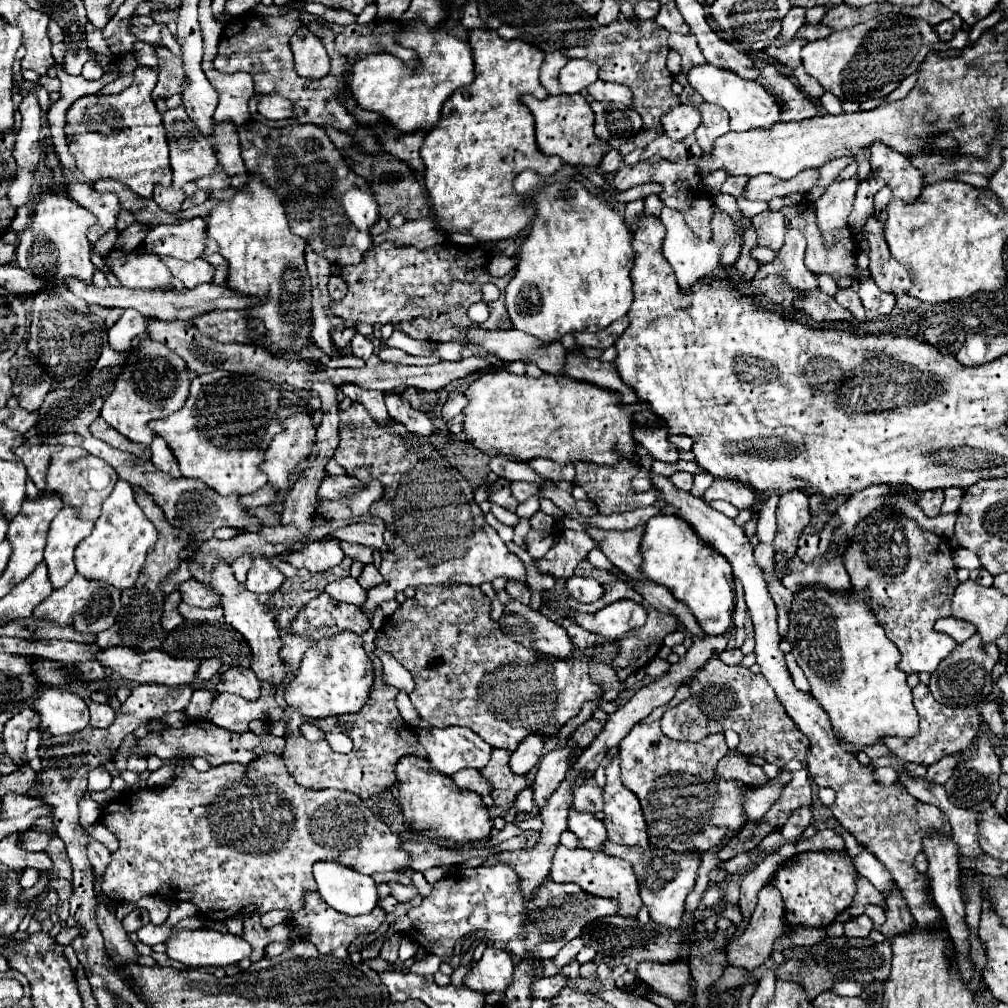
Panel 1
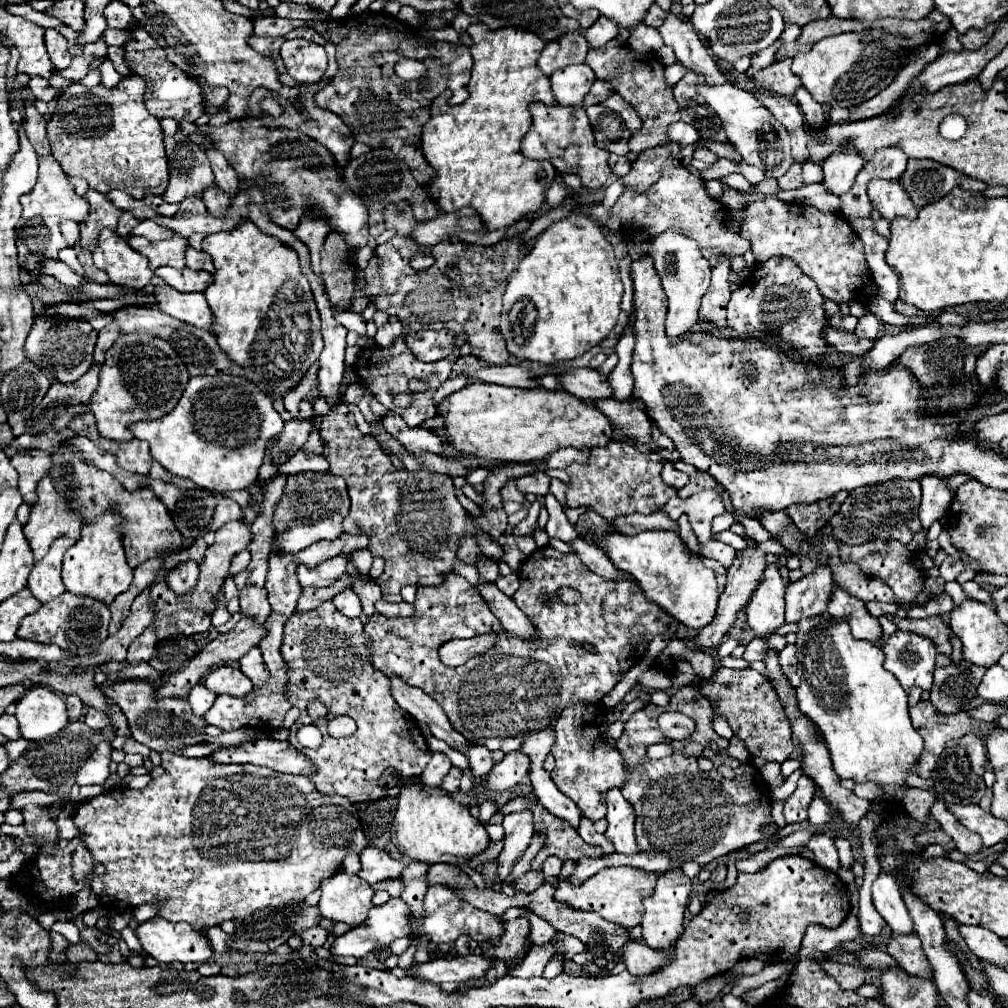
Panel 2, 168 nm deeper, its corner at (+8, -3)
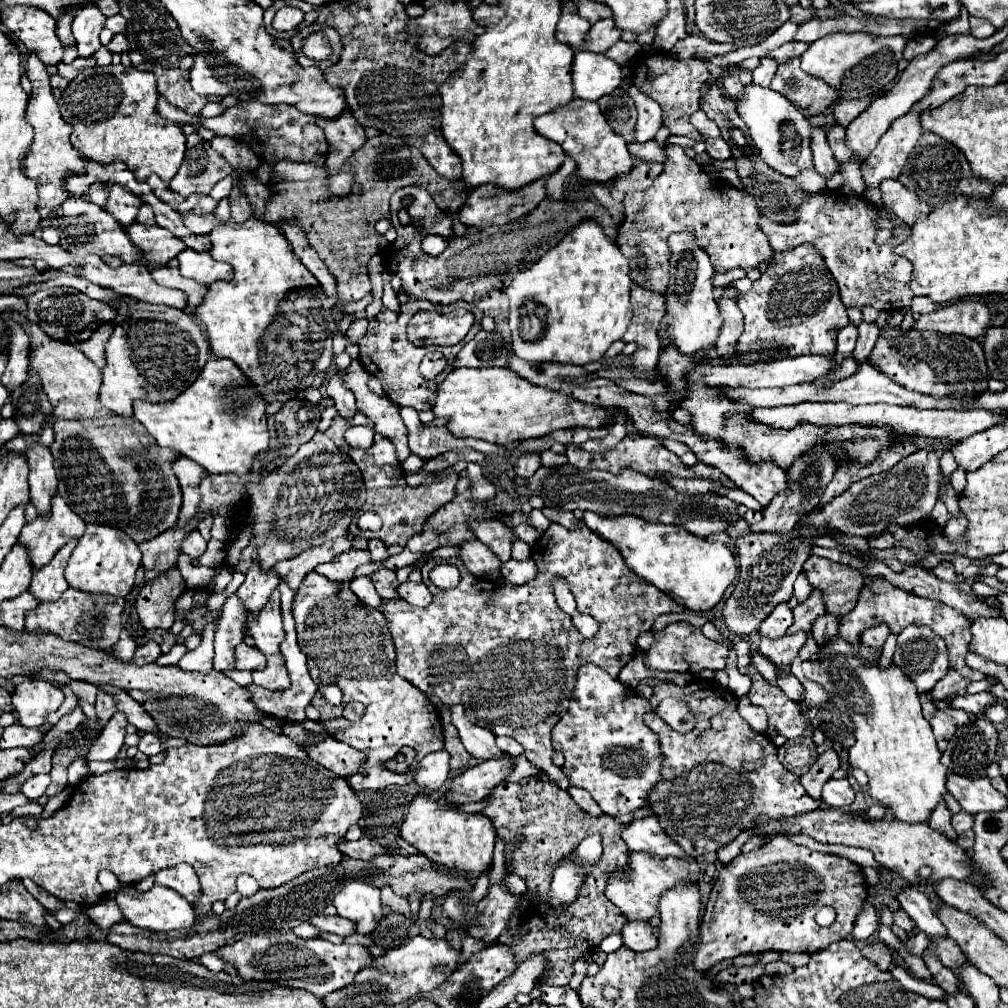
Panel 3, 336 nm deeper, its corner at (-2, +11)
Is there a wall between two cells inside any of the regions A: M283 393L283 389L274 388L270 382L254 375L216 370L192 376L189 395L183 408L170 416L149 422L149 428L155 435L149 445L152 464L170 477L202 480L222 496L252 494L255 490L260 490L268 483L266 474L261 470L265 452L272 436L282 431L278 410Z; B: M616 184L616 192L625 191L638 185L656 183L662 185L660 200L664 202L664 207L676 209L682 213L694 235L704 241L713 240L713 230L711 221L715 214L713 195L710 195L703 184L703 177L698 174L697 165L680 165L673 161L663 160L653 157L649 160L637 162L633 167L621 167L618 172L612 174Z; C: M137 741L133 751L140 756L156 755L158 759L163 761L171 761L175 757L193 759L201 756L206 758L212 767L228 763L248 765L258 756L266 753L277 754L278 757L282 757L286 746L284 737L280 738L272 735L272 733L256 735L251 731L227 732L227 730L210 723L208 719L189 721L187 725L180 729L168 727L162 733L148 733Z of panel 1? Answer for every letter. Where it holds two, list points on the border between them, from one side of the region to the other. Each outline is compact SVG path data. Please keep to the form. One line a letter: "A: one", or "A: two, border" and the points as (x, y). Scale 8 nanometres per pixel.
A: two, border (155, 437), (159, 436), (164, 440), (174, 456), (182, 476)
B: one
C: one

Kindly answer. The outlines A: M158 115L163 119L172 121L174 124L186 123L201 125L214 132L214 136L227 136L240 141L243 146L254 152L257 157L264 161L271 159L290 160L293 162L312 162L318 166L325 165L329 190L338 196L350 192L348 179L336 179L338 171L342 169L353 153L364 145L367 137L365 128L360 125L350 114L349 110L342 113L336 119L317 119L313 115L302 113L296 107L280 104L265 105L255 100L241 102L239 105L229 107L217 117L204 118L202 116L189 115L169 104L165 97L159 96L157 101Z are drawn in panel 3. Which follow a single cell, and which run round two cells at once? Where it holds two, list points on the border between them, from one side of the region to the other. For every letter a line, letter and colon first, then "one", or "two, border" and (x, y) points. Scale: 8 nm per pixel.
A: two, border (318, 119), (316, 123), (324, 132), (328, 145), (328, 151), (324, 160), (325, 164)

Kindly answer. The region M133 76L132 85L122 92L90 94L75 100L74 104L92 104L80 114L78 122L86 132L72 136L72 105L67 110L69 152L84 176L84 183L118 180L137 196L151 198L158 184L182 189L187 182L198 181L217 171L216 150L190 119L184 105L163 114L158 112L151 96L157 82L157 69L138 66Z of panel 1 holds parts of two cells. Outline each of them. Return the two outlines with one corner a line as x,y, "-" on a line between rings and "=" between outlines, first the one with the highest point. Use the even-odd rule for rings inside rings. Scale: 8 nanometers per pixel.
138,66
134,70
133,76
132,85
117,94
96,93
78,97
74,104
92,104
90,108
84,110
84,114
80,114
80,122
78,122
78,126
86,128
86,132
72,136
72,105
67,110
68,128
66,128
66,132
69,136
69,152
74,157
77,169
84,176
84,183
92,184
103,179
118,180
137,196
151,198
154,187
158,184
164,187
173,185
168,139
163,125
163,114
158,112
153,96
151,96
157,82
157,69
=
184,105
177,108
168,109
162,115
166,138
168,139
169,160
173,175
173,188
182,189
187,182
198,181
210,176
219,168
216,159
215,149
212,148
210,141
202,135
197,128
197,124
190,119

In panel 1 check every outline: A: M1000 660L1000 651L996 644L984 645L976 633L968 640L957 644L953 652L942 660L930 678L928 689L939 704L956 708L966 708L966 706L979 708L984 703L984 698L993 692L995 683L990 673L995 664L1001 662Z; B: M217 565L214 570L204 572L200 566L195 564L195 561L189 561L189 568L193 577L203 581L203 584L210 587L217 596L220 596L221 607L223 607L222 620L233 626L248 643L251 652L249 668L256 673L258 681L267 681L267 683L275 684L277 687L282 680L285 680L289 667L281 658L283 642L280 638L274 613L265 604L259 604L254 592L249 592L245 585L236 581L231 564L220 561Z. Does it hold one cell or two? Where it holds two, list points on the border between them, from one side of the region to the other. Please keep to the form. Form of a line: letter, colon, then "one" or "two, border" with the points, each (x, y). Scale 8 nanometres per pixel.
A: one
B: one

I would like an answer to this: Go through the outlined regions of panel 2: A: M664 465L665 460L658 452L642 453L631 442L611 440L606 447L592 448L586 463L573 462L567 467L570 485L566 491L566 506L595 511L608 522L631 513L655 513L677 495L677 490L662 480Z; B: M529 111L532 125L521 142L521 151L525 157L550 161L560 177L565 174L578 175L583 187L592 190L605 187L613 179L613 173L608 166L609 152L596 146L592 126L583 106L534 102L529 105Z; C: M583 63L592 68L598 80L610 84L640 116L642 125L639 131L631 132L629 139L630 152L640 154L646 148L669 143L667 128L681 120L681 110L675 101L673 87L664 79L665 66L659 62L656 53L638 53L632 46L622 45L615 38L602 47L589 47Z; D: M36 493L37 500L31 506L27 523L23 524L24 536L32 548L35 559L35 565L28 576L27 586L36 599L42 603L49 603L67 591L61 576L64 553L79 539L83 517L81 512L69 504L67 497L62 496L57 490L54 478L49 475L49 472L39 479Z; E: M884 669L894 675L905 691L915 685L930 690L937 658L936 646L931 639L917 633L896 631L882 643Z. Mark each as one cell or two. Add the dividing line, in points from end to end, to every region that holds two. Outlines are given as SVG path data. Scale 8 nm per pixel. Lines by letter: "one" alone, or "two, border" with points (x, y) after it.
A: one
B: one
C: one
D: two, border (75, 540), (70, 536), (58, 536), (49, 545), (45, 553), (35, 562)
E: one

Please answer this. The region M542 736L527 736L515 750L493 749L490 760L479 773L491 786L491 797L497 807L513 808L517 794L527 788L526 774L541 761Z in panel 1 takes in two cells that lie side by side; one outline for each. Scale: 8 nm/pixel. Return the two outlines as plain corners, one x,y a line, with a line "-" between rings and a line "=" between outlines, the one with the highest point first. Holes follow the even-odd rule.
527,736
515,750
511,751
510,770
518,776
528,774
541,761
544,743
542,736
=
493,749
490,760
479,773
491,786
491,797
497,807
513,808
517,794
527,788
526,775
518,776
510,770
511,750

